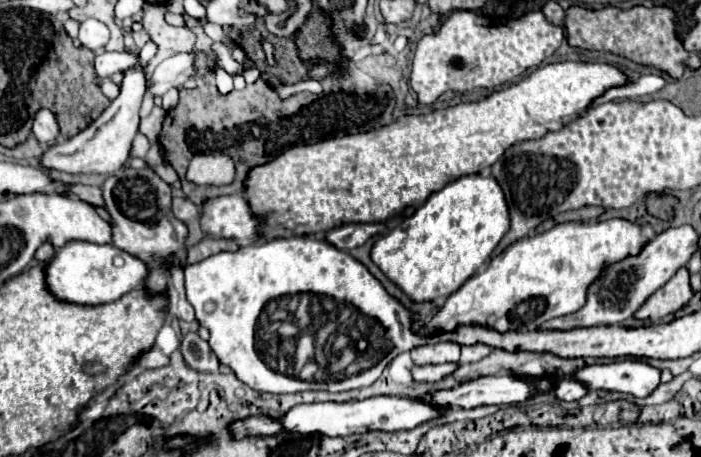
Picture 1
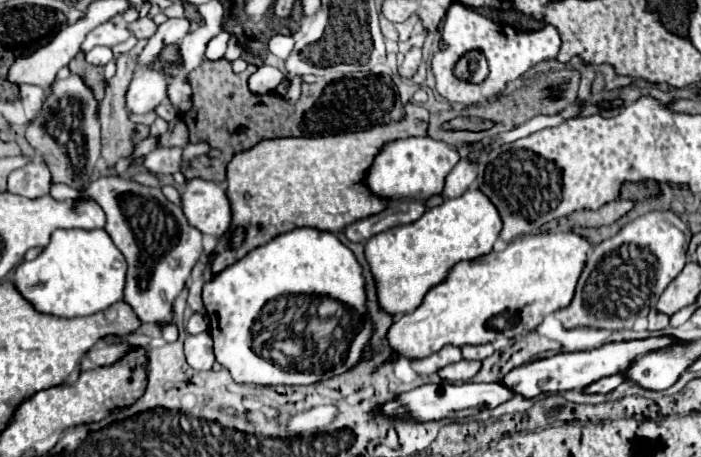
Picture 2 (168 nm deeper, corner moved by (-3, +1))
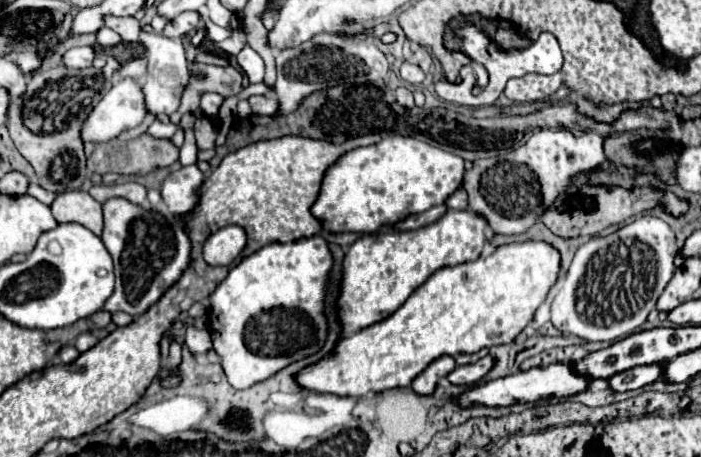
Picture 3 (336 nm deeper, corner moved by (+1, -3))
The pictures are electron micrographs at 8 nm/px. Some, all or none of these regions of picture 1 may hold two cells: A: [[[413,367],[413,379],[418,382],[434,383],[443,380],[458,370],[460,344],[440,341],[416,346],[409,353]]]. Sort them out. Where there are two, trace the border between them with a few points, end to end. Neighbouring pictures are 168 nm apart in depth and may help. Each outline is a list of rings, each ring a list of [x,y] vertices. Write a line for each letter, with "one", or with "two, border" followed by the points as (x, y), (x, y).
A: two, border (459, 363), (446, 362), (414, 365)

